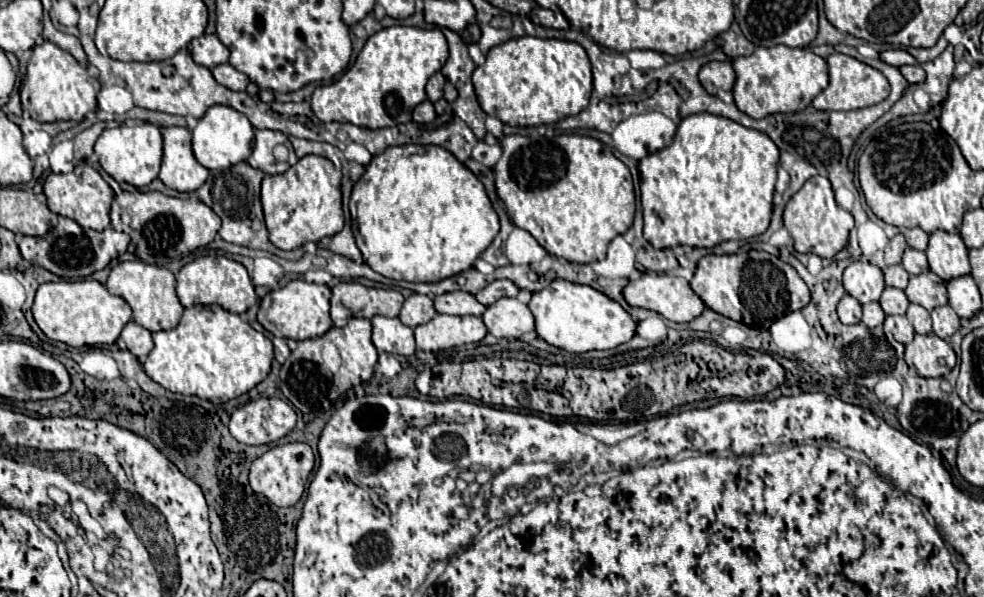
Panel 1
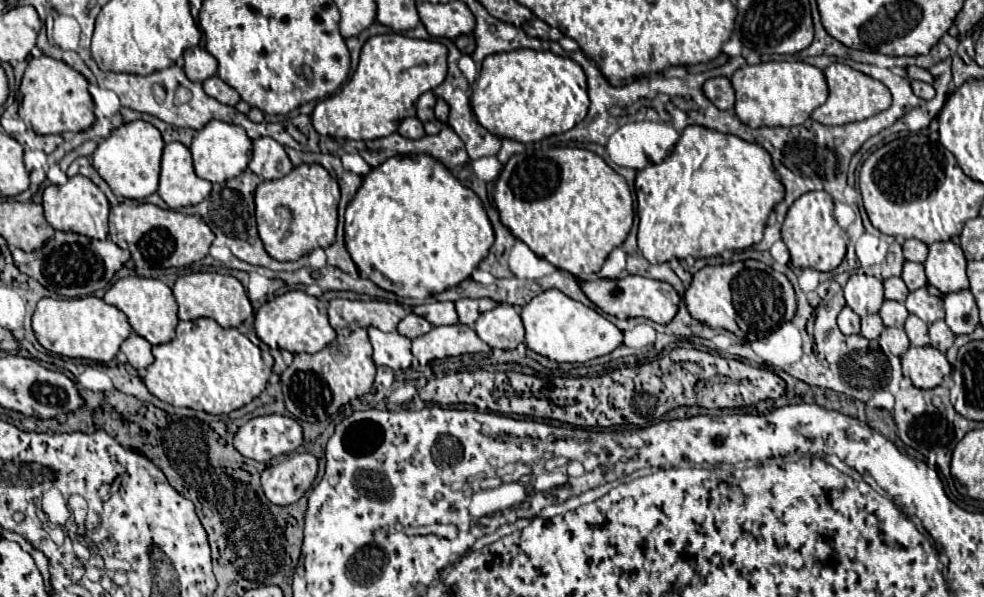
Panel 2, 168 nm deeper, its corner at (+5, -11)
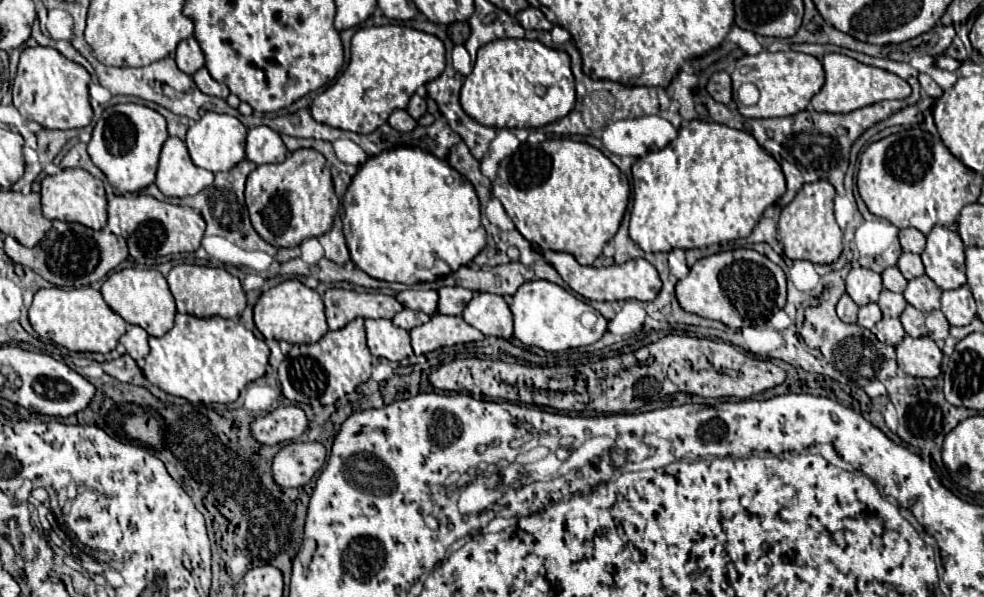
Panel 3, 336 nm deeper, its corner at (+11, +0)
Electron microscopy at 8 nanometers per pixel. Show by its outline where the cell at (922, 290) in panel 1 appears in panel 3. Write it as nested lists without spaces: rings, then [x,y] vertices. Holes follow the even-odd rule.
[[[915,277],[909,281],[907,289],[903,291],[905,299],[909,305],[913,305],[915,309],[927,313],[927,311],[933,311],[933,309],[939,309],[939,301],[941,301],[941,289],[927,277]]]

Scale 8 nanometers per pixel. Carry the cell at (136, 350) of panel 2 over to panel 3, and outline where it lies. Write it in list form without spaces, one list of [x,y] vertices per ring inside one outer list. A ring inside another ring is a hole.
[[[129,325],[119,343],[127,349],[127,353],[129,353],[135,361],[139,361],[139,359],[147,357],[147,353],[149,353],[147,339],[149,339],[149,335],[147,335],[145,329],[141,329],[139,325]]]

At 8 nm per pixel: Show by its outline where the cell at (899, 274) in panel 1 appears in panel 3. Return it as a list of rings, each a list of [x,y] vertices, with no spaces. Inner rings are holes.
[[[889,267],[883,271],[883,285],[885,289],[889,291],[895,291],[895,293],[903,293],[905,287],[907,287],[907,279],[901,275],[901,271],[897,267]]]

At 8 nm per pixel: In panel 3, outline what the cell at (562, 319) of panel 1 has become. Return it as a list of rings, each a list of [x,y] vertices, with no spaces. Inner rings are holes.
[[[527,281],[523,283],[517,293],[513,295],[513,301],[509,305],[513,319],[515,319],[515,337],[523,345],[535,345],[543,351],[565,351],[581,345],[591,345],[601,339],[601,335],[607,331],[607,319],[597,313],[591,305],[577,299],[573,293],[565,291],[563,287],[551,283],[551,281]],[[591,311],[597,315],[597,323],[593,327],[583,327],[579,317]]]

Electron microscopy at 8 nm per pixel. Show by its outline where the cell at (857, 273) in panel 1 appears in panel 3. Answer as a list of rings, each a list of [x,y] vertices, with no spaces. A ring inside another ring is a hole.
[[[853,267],[845,279],[847,285],[847,293],[849,297],[857,303],[857,305],[869,305],[873,301],[879,299],[879,293],[883,291],[883,283],[881,283],[881,275],[871,271],[871,269],[863,269],[863,267]]]

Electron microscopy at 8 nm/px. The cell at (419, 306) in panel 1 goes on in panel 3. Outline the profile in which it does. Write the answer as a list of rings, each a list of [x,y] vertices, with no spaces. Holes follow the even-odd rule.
[[[403,309],[401,313],[397,313],[397,315],[393,317],[393,323],[395,323],[397,327],[401,327],[401,329],[407,329],[407,331],[411,331],[413,327],[423,325],[423,323],[427,323],[427,321],[429,321],[429,315],[425,315],[425,313],[421,313],[421,311],[411,311],[411,309]]]

